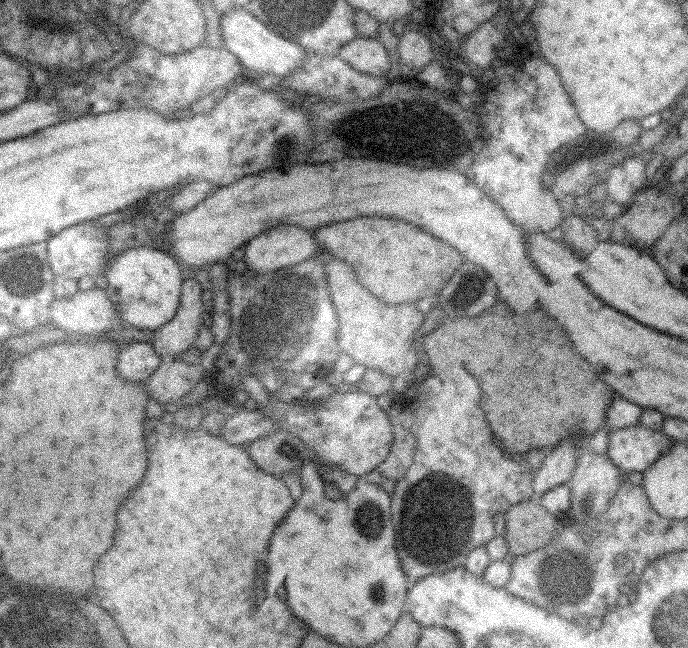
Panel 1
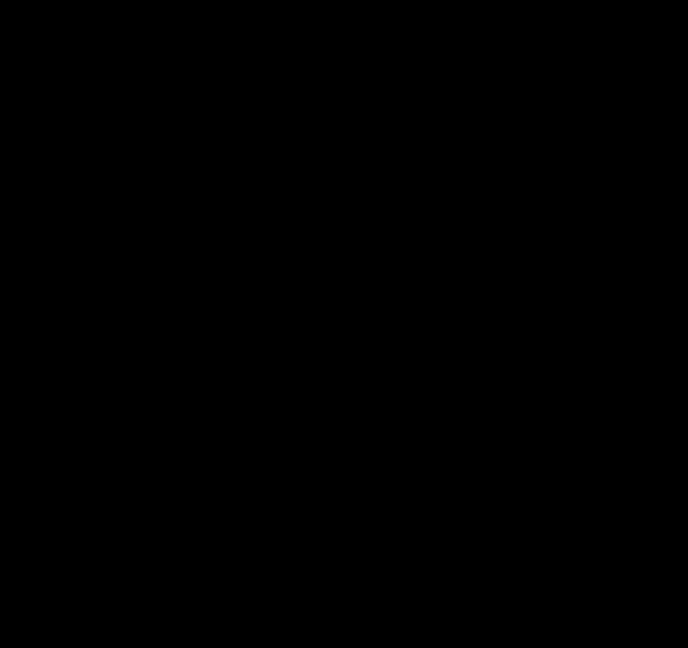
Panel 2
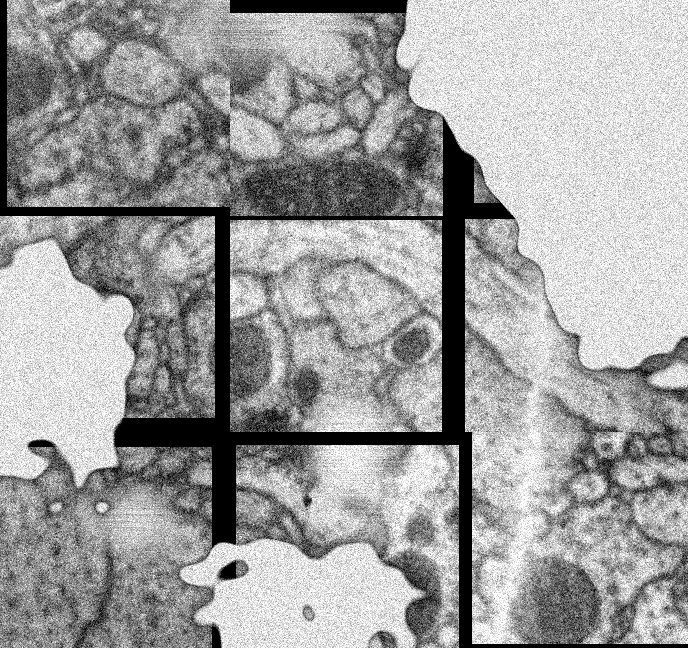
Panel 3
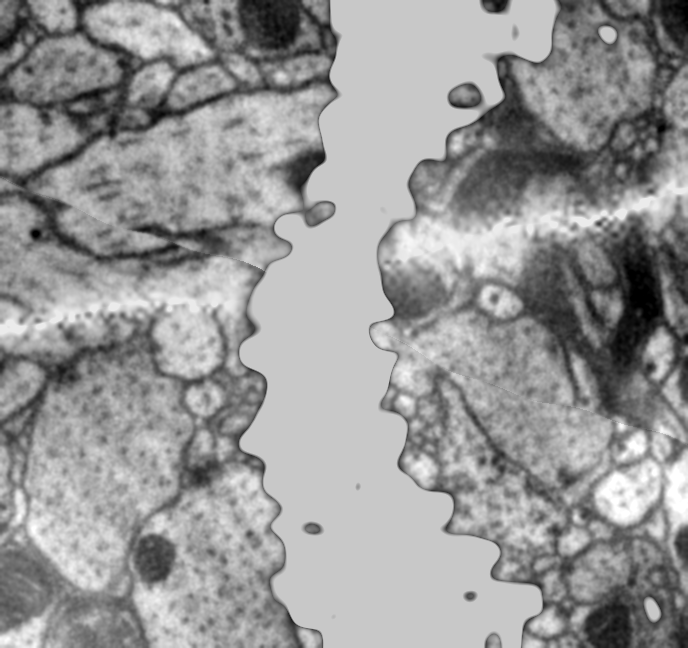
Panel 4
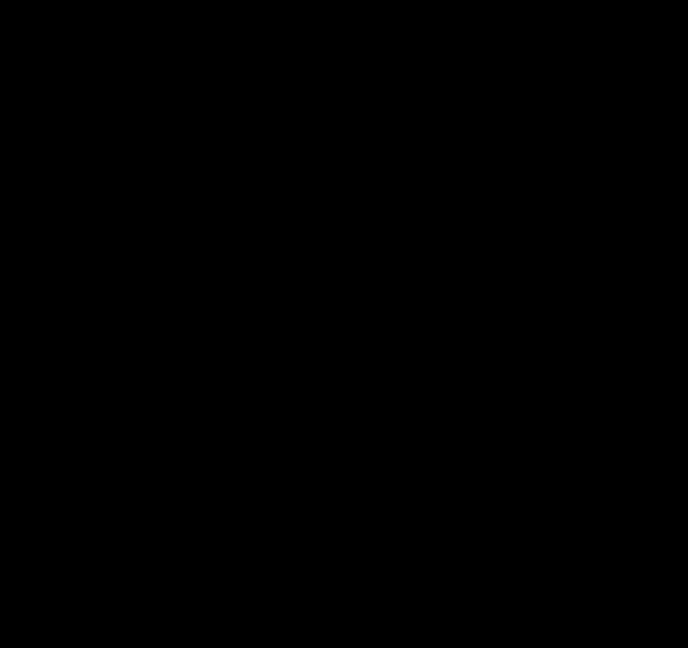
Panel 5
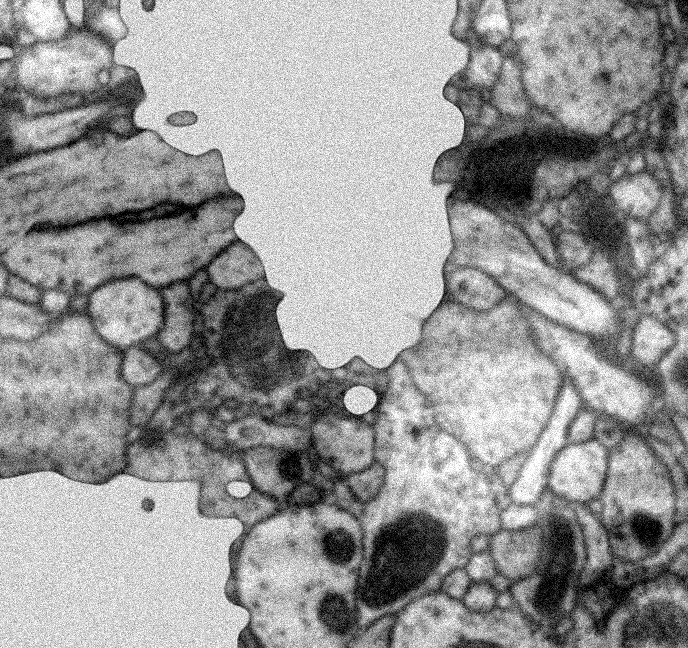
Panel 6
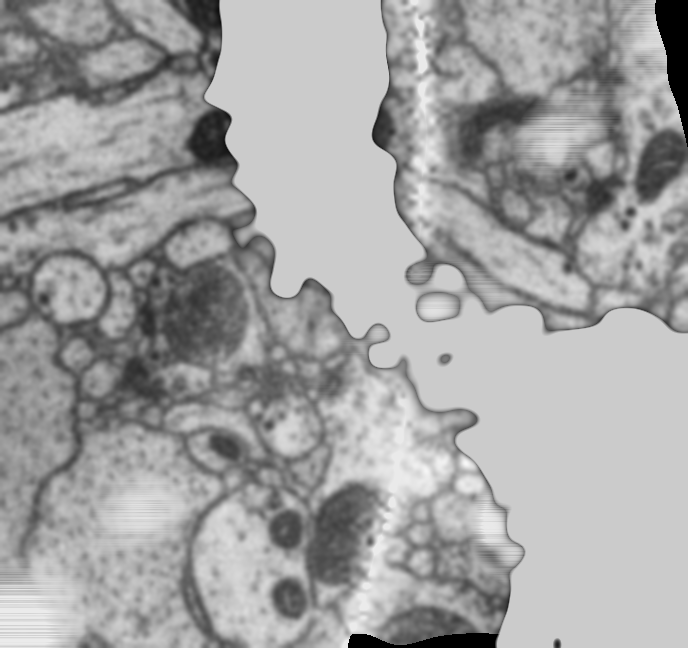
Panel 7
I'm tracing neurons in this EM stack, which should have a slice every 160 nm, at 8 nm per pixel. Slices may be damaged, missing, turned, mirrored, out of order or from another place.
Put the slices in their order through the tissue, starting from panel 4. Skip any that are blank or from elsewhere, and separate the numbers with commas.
4, 6, 7, 1, 3

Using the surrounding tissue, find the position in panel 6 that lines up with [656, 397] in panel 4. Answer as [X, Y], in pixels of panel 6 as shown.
[640, 386]

